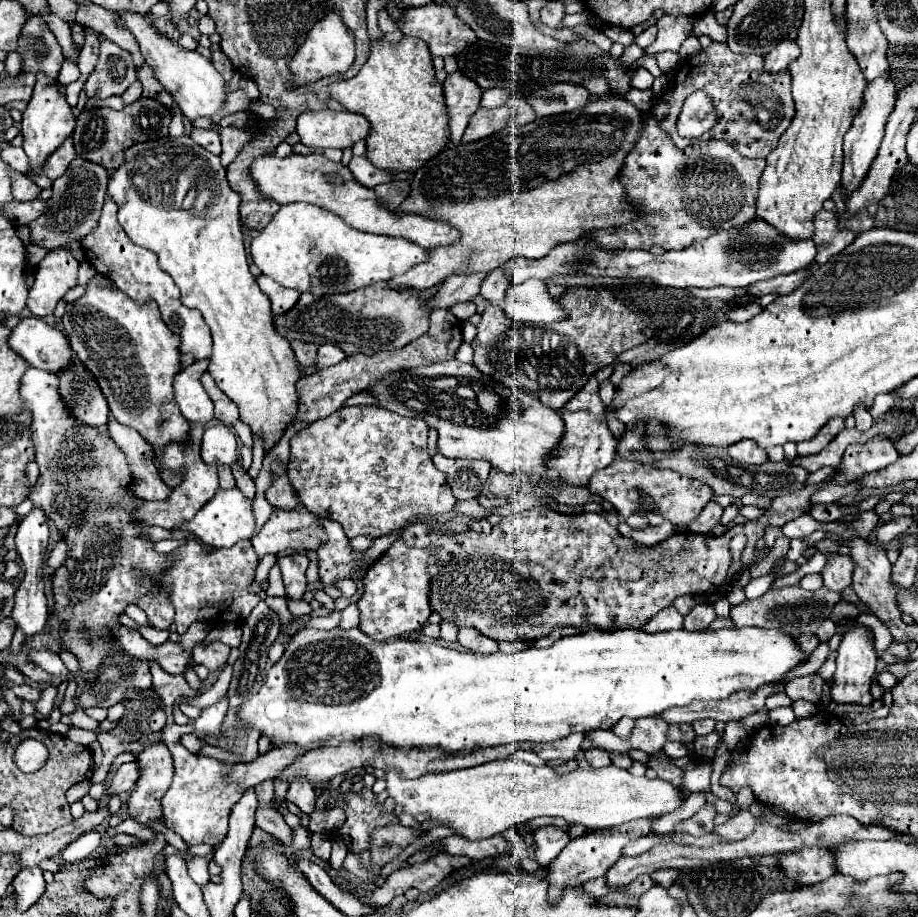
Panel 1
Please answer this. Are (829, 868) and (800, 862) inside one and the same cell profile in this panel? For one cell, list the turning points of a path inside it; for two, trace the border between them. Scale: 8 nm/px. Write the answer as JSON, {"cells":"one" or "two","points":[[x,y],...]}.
{"cells":"one","points":[[814,865]]}

